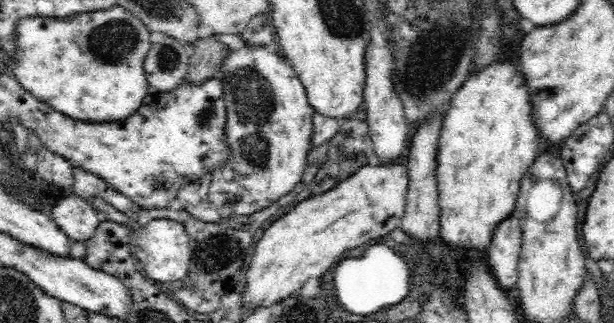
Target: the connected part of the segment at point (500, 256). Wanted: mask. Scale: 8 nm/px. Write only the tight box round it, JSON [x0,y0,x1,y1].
[485,213,522,288]

